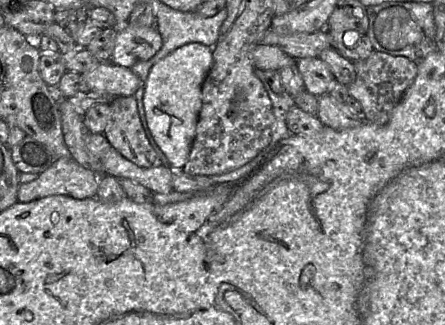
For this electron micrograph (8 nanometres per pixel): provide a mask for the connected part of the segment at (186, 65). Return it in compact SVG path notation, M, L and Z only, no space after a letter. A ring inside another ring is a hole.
M190 43L152 66L144 83L143 106L147 125L173 170L181 170L188 160L202 108L202 84L212 64L211 47Z

